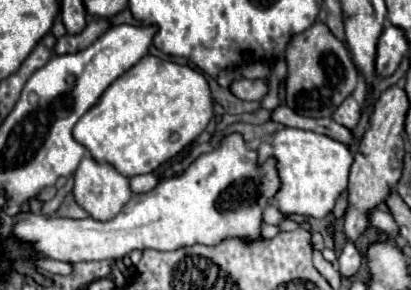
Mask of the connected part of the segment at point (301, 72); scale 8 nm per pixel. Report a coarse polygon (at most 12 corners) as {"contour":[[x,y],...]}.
{"contour":[[326,24],[286,50],[286,104],[332,118],[358,84]]}

